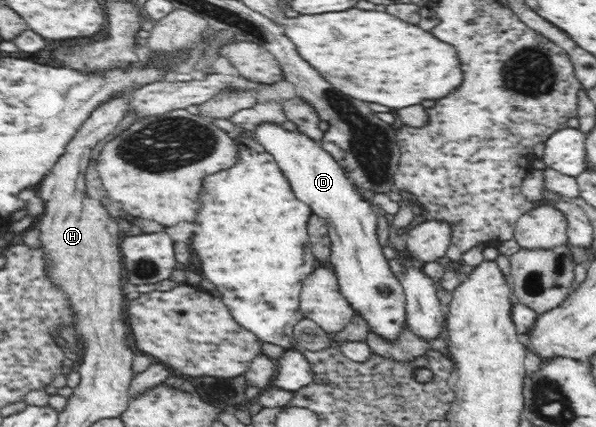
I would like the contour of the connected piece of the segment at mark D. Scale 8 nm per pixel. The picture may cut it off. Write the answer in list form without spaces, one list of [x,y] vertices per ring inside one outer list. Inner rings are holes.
[[[260,123],[254,137],[277,161],[295,196],[308,204],[312,213],[325,219],[331,241],[329,261],[335,271],[340,294],[355,312],[362,315],[371,331],[386,342],[396,342],[407,324],[406,298],[382,252],[376,229],[376,208],[360,196],[344,168],[319,142],[297,130],[284,129],[280,123]]]

